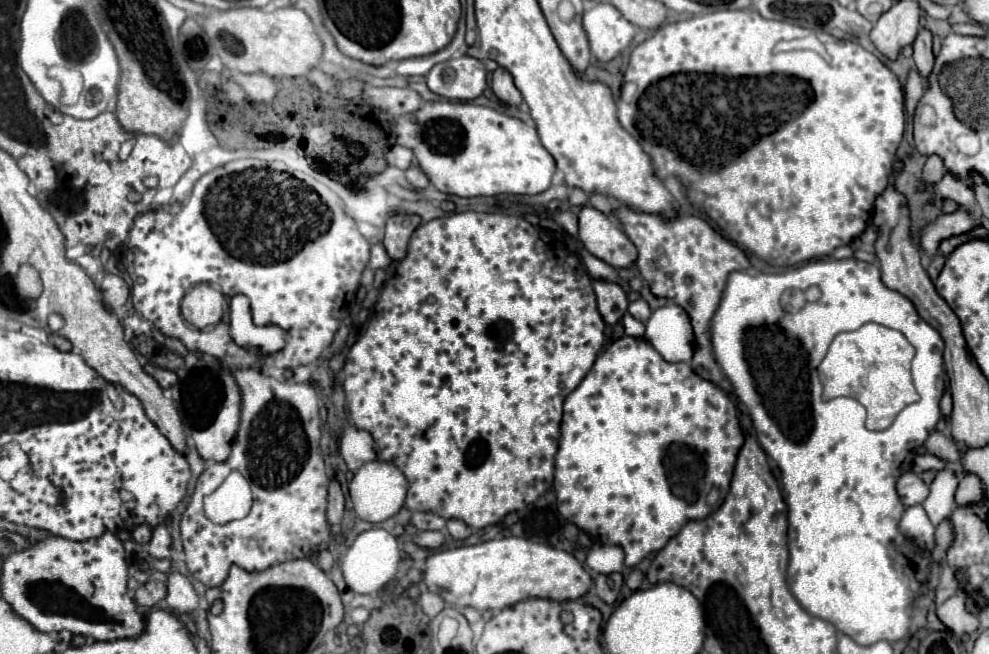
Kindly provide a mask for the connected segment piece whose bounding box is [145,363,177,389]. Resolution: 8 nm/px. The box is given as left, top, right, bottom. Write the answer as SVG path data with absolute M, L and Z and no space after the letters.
M147 363L147 365L145 365L145 371L147 371L151 377L155 377L157 383L159 383L163 389L167 389L167 387L171 387L171 385L177 383L177 375L175 375L173 371L169 371L169 369L161 369L161 367L153 365L153 363Z

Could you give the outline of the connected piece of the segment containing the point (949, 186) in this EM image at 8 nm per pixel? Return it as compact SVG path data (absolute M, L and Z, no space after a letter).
M945 171L943 179L939 183L933 185L933 193L935 197L941 199L951 199L955 203L959 203L965 209L973 209L973 193L971 193L971 185L967 185L965 179L961 179L959 175Z

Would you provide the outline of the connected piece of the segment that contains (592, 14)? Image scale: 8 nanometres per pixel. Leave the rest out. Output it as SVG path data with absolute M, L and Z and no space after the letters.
M597 3L583 13L583 29L589 39L591 53L599 63L617 57L633 39L635 27L623 19L619 9L611 3Z

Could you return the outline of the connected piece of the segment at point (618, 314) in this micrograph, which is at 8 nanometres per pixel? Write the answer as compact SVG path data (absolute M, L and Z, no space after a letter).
M595 281L593 283L595 295L597 295L597 309L607 325L615 325L621 321L621 317L627 313L627 297L625 291L615 285L615 283L605 283L605 281Z

